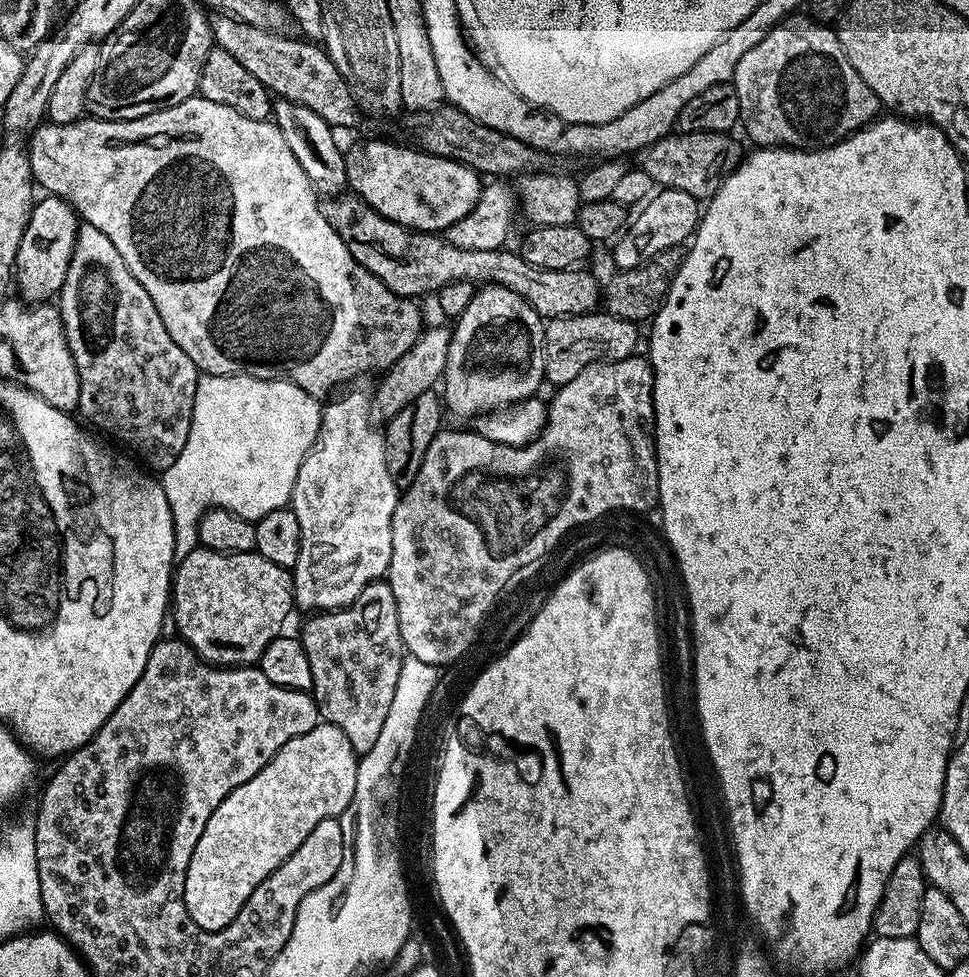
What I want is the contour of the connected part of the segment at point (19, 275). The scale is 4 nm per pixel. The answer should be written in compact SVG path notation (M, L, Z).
M44 194L33 203L28 225L20 239L16 255L14 280L20 284L19 295L28 302L48 302L59 293L66 282L66 270L70 266L72 251L76 245L78 217L76 209L61 196Z

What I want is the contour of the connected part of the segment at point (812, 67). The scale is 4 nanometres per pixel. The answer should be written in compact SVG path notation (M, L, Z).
M793 14L785 19L783 24L777 24L754 46L754 50L746 50L742 54L742 62L738 62L738 70L734 70L734 78L730 81L738 90L738 106L740 107L740 124L744 132L753 140L753 145L763 146L766 148L825 148L831 144L836 144L840 140L847 140L852 133L857 132L860 128L872 123L881 115L882 105L880 99L858 78L858 70L850 66L850 58L846 58L846 50L842 50L842 42L838 42L835 31L831 27L825 26L804 14Z

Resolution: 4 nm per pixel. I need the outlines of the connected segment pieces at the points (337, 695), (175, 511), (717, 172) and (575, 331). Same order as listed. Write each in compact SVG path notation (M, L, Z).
M387 579L374 581L358 594L354 603L308 618L304 629L298 632L298 639L306 650L306 658L310 658L310 695L316 701L321 721L338 726L350 738L357 757L364 756L386 722L406 655L398 630L394 590L390 590Z
M207 374L197 379L186 446L182 446L182 454L174 458L174 466L162 472L166 502L170 502L174 522L174 550L177 557L190 554L200 544L200 535L196 531L200 519L210 508L225 508L243 520L255 522L270 514L270 510L289 507L298 470L316 442L321 411L322 404L317 397L306 394L306 390L285 380Z
M677 131L643 149L638 156L638 167L650 174L653 185L661 189L673 188L697 198L710 198L742 159L740 144L732 138L723 132Z
M593 310L582 316L562 316L544 326L544 379L552 386L578 378L588 364L602 360L625 360L637 351L637 325L631 320L611 316L607 310Z

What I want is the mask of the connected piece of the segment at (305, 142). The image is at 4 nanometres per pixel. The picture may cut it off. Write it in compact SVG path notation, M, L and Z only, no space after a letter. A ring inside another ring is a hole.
M281 98L274 104L274 122L282 130L282 138L286 138L290 154L298 158L298 166L302 166L306 178L317 193L324 195L325 192L325 197L335 198L348 188L345 153L336 145L337 133L332 125L327 124L318 114L314 114L314 110Z

